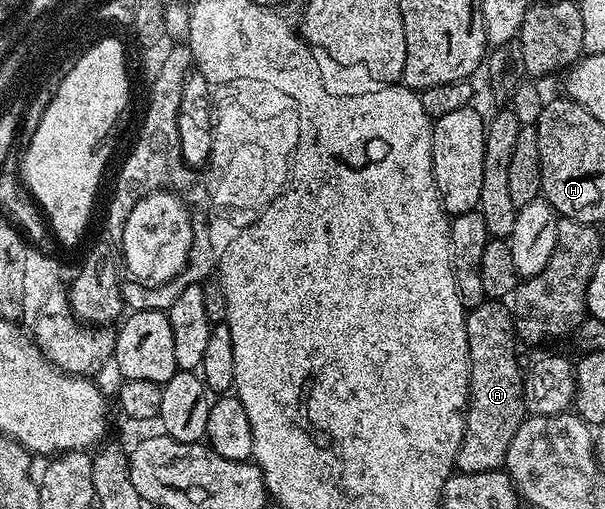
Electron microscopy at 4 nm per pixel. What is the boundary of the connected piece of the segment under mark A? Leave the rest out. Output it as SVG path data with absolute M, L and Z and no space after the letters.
M485 301L471 308L466 315L468 338L468 409L464 413L464 435L456 454L455 470L473 475L499 471L518 425L526 418L524 377L516 360L518 340L512 312L503 302Z

